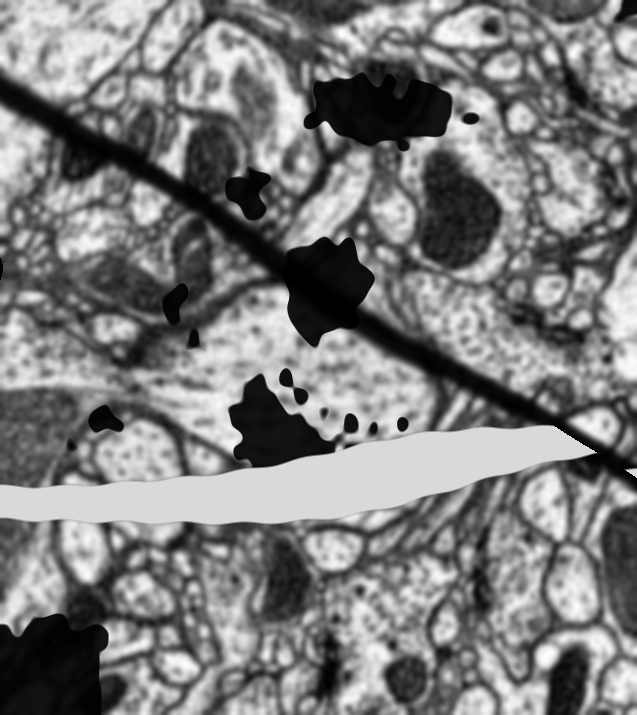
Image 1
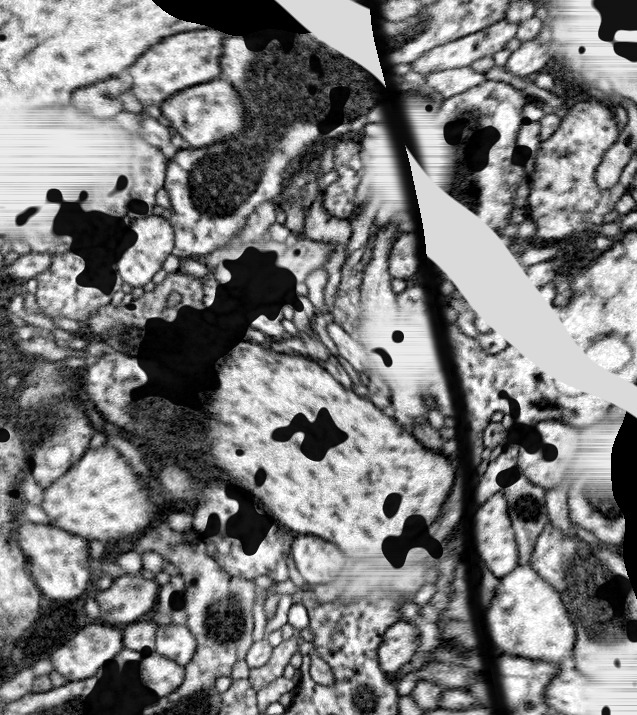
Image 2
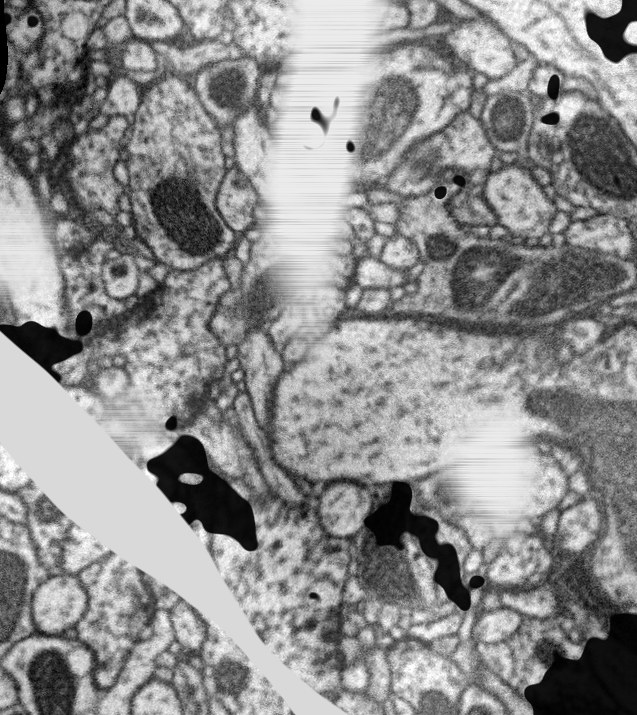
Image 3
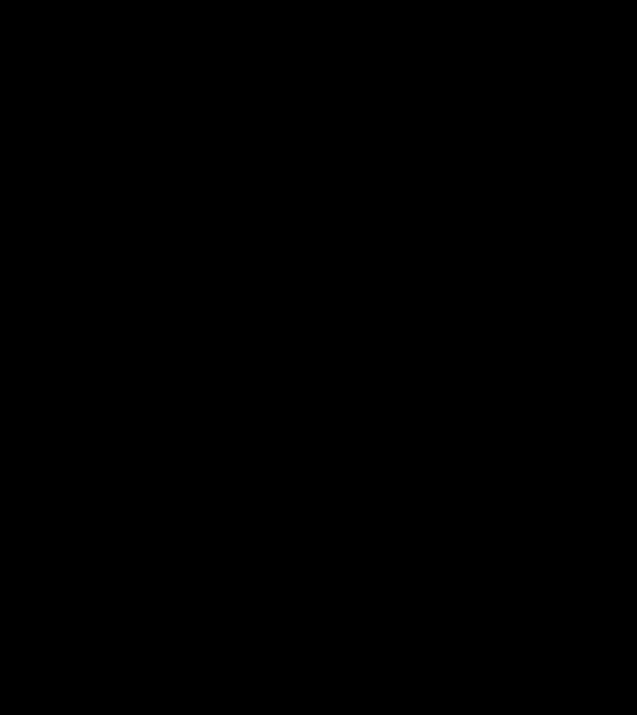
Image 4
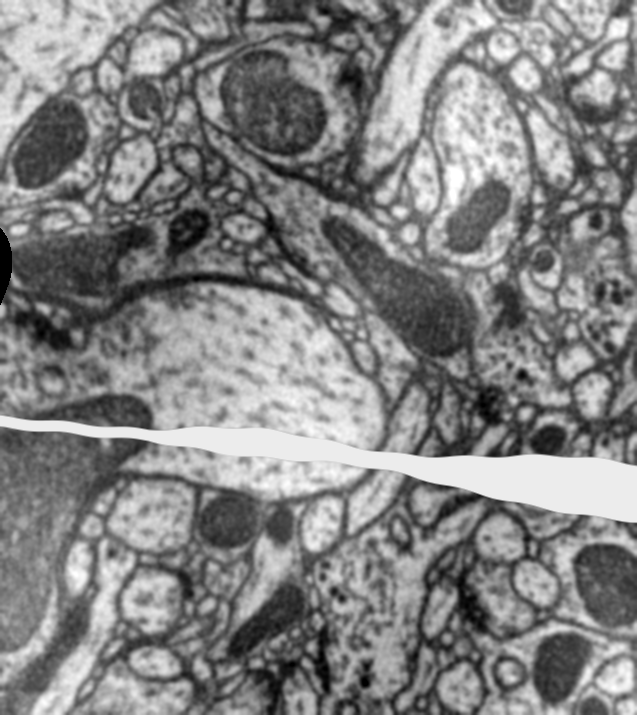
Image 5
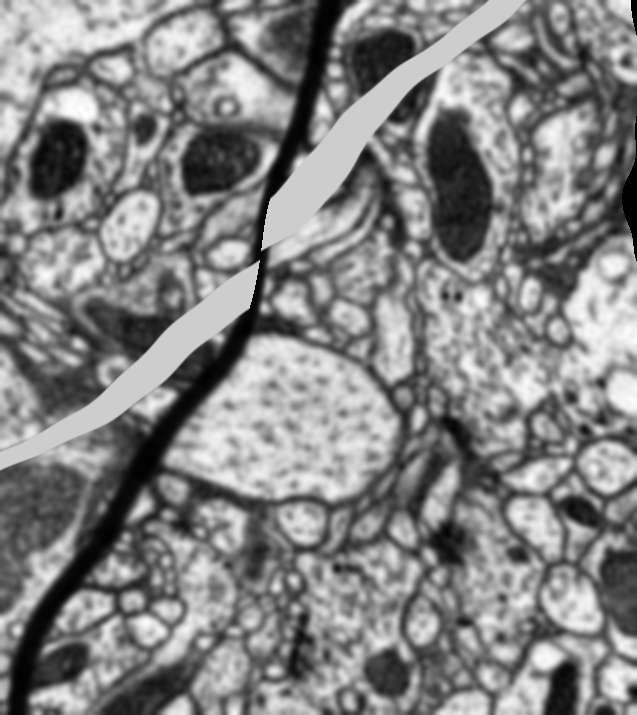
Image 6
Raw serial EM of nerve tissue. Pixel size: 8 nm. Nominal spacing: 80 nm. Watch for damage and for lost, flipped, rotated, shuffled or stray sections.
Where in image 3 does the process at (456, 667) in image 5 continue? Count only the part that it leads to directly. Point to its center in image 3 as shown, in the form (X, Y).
(156, 704)

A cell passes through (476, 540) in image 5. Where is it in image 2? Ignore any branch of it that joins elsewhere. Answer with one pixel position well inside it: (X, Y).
(490, 531)

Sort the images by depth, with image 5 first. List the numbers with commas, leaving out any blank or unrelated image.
5, 3, 1, 6, 2

